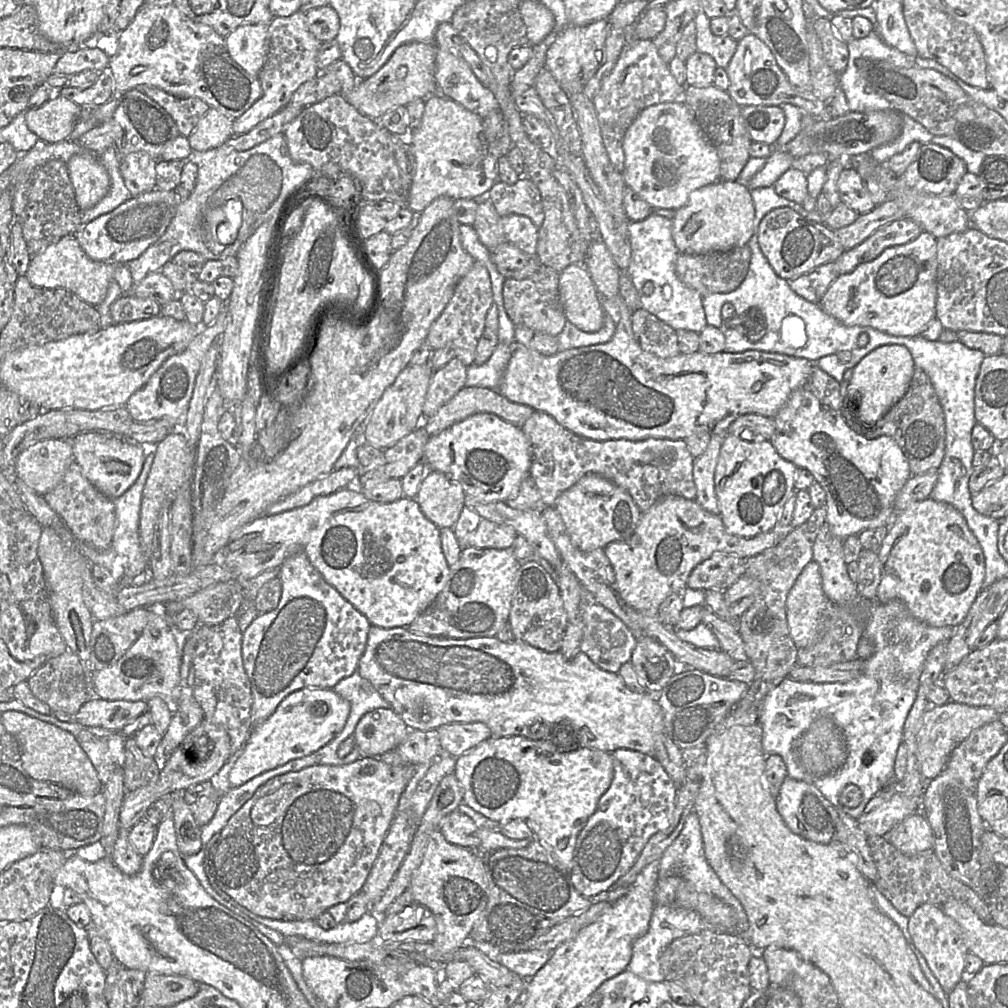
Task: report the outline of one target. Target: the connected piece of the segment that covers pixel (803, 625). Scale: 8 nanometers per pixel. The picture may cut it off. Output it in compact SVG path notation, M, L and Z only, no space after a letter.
M810 561L789 591L785 605L790 635L798 649L809 647L818 639L820 616L827 600L820 566Z

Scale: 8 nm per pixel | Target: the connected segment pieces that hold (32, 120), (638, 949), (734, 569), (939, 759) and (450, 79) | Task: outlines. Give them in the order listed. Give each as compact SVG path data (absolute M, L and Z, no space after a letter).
M55 92L37 108L28 108L25 119L28 128L40 140L56 143L70 138L80 116L81 106Z
M655 905L648 931L632 944L632 958L626 969L648 982L662 982L665 980L659 963L659 957L665 947L679 938L679 935L693 933L686 929L671 926L663 932L669 908Z
M714 554L695 566L687 586L695 590L725 591L745 574L747 559L734 554Z
M949 701L943 706L930 706L923 716L923 724L918 733L918 759L920 771L926 781L940 775L952 751L974 730L999 719L999 714L990 707L974 707Z
M437 48L434 76L441 95L481 119L499 108L492 92L479 81L469 64L456 53Z

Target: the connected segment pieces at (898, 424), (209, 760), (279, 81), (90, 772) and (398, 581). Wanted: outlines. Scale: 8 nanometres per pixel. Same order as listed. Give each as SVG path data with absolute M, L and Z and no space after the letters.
M915 366L911 383L905 395L873 426L865 427L864 434L861 435L868 438L883 435L892 437L906 457L912 475L922 474L940 466L945 454L946 429L944 412L929 377L921 368Z
M202 720L173 751L161 769L157 780L147 786L128 792L123 798L119 814L119 829L130 829L157 799L166 798L175 791L183 791L189 786L209 780L220 780L222 768L230 755L230 737L226 730L217 724Z
M298 10L290 16L274 17L271 20L268 25L267 55L257 76L261 84L262 95L246 112L233 120L234 136L248 133L260 122L281 110L290 102L292 94L299 86L319 73L316 61L321 44L308 30L304 12Z
M6 711L1 718L5 730L17 742L22 767L31 778L58 784L83 795L101 791L102 783L91 761L69 732L17 711Z
M347 486L330 495L319 496L308 505L297 509L273 515L262 515L241 526L231 534L226 545L216 554L215 563L235 573L238 577L236 580L241 582L250 580L266 570L280 567L287 557L298 551L306 553L310 563L320 572L324 580L362 613L371 625L385 629L408 627L431 605L449 578L449 565L441 548L440 529L423 514L414 498L402 497L392 503L378 503L367 499L362 493L362 488L352 486Z

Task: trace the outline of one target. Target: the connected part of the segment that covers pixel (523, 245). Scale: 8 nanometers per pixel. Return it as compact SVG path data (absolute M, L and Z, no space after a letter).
M511 214L502 217L506 242L509 242L524 253L536 255L538 228L526 216Z

